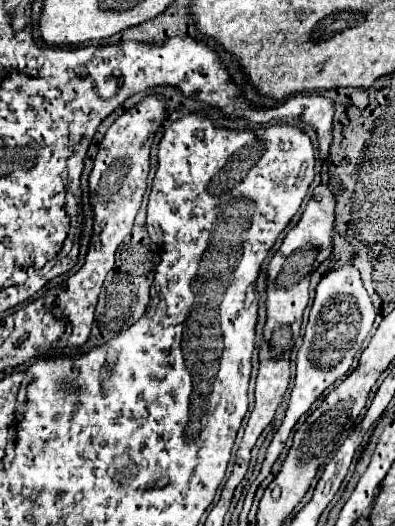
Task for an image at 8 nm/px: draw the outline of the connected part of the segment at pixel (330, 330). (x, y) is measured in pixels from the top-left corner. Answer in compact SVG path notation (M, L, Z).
M345 264L321 278L321 282L315 290L315 300L313 300L311 312L309 312L305 338L297 352L297 374L295 374L295 386L291 390L291 398L289 398L289 408L287 408L281 428L277 430L275 438L271 440L271 444L267 448L267 456L263 460L259 476L255 478L255 482L249 488L249 494L247 494L249 498L253 498L261 480L271 472L271 466L277 460L277 456L281 454L281 450L287 442L287 436L293 430L293 426L297 424L297 420L311 408L311 404L327 388L331 388L339 378L343 378L347 374L347 370L351 368L351 364L355 360L355 354L359 352L361 344L365 342L365 338L373 326L373 320L375 320L375 310L373 310L371 298L361 282L359 270L353 264Z

